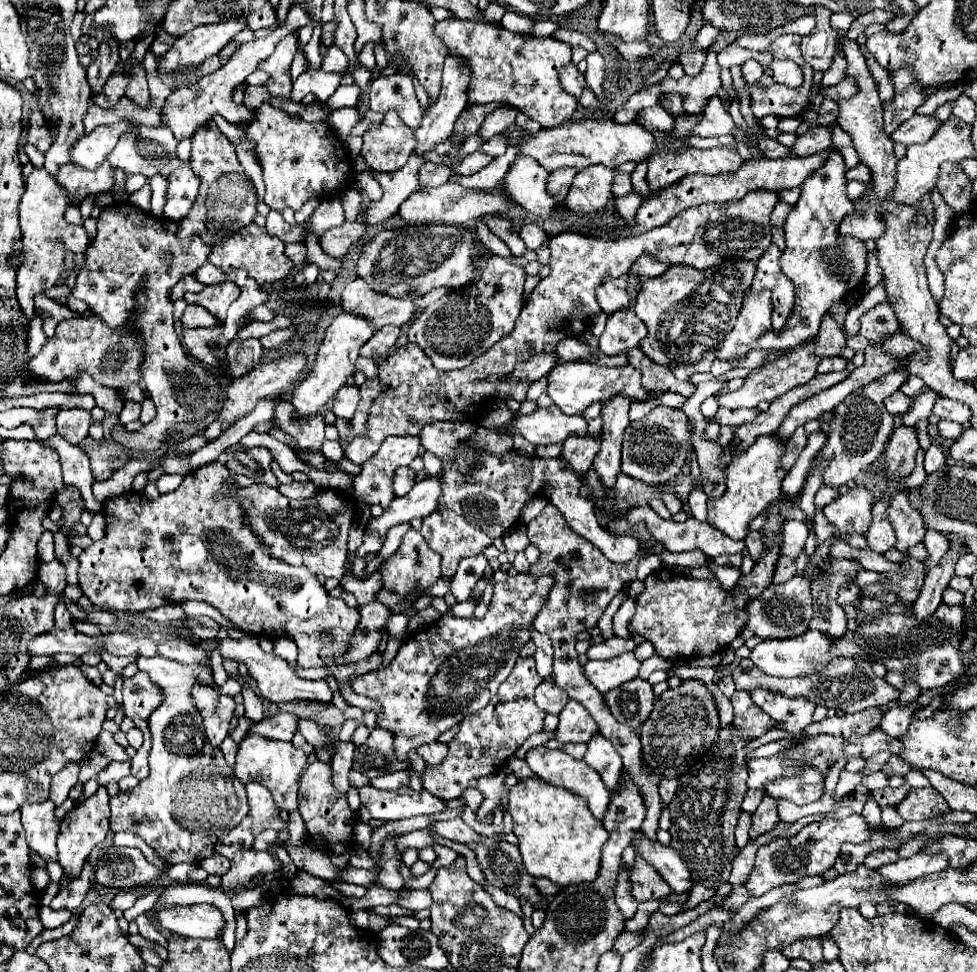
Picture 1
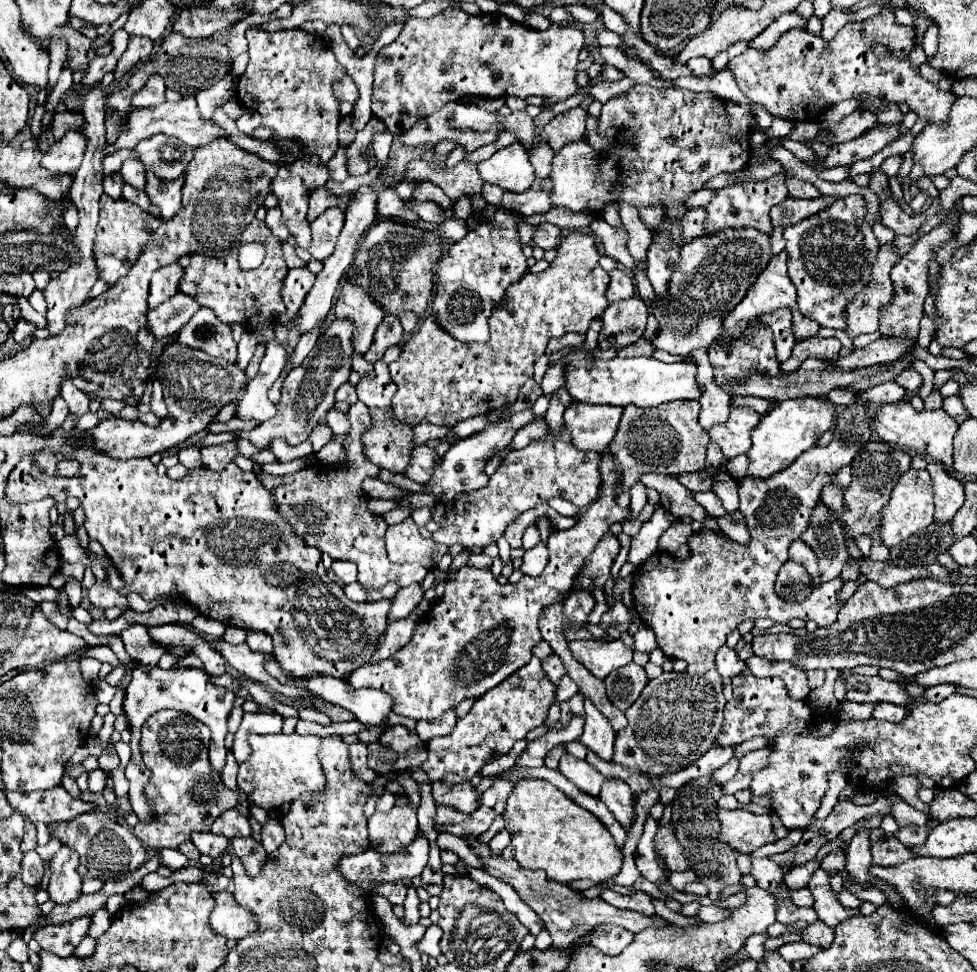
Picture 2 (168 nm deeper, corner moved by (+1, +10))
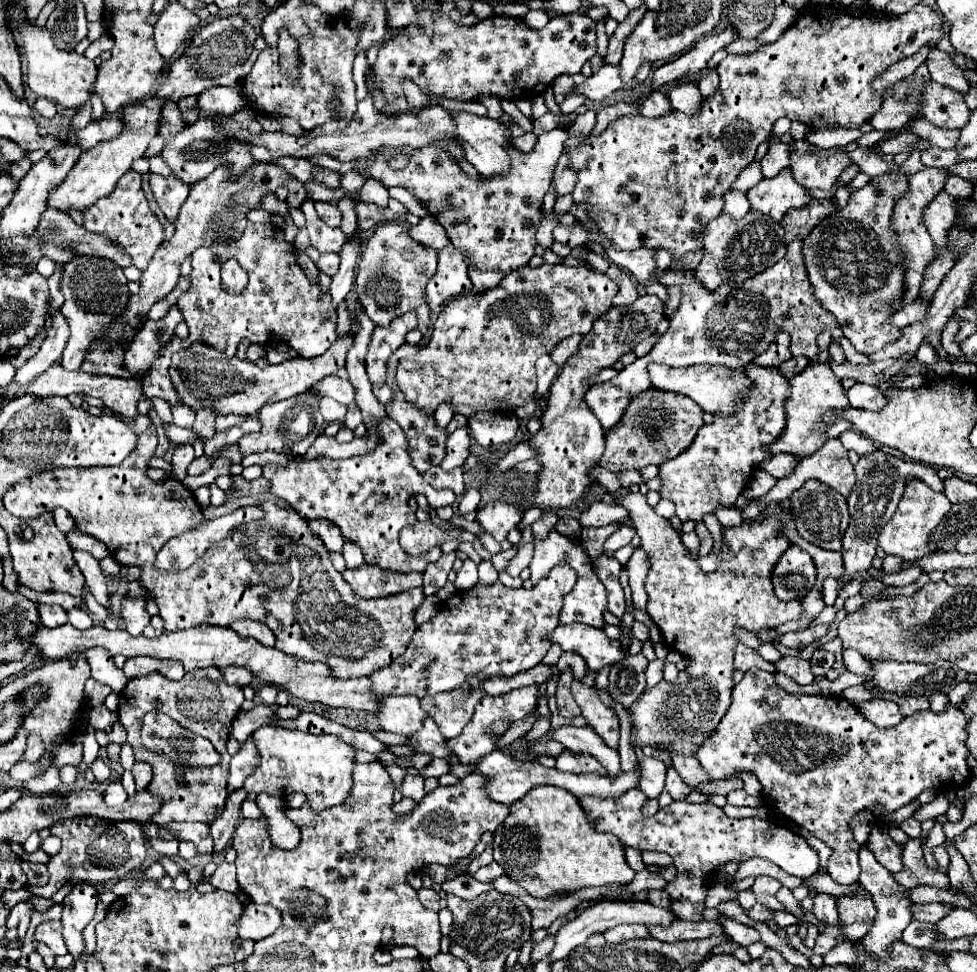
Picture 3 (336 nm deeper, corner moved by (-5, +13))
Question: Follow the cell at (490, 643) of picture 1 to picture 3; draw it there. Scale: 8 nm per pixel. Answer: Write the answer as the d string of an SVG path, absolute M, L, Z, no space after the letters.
M568 562L554 566L550 574L530 590L526 588L514 590L514 588L506 588L502 582L484 584L478 580L470 590L456 592L450 600L446 600L444 606L438 610L438 614L430 622L418 628L404 654L400 654L388 666L378 668L374 674L368 676L372 680L372 692L374 694L414 694L418 698L424 698L440 692L452 692L476 676L480 682L486 682L496 676L510 678L514 674L534 668L536 664L542 662L542 658L552 646L548 634L554 632L554 628L558 626L562 596L568 594L574 588L574 584L576 584L576 572L570 568Z

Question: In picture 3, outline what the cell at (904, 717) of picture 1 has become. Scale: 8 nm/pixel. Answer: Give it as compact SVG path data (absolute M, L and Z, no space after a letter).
M886 700L862 702L862 704L858 704L858 710L864 714L864 718L868 718L876 726L884 726L884 728L900 724L904 720L900 708L894 702L886 702Z

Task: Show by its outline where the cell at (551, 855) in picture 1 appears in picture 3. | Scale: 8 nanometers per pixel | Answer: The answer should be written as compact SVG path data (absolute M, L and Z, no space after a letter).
M536 786L518 802L510 804L510 814L494 832L494 860L500 862L504 870L508 870L506 874L510 880L518 882L536 898L550 898L564 890L572 892L584 886L602 886L610 882L626 884L634 878L634 872L624 858L624 846L618 842L618 838L608 832L596 832L592 822L586 818L578 798L556 786Z

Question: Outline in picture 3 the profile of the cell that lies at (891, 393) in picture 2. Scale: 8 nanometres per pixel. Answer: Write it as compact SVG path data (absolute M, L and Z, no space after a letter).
M854 384L848 392L848 402L852 408L862 408L862 410L882 410L882 406L886 404L886 394L878 388L878 386L870 386L870 384Z

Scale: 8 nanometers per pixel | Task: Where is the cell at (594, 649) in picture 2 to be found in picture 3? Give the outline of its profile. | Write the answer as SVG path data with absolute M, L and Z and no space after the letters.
M560 624L550 634L550 640L558 642L564 650L580 654L592 672L618 664L628 654L620 640L610 640L604 630L594 630L586 624Z

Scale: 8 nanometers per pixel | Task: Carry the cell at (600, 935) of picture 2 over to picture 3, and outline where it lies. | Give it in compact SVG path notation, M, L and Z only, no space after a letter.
M620 924L620 926L614 926L610 930L604 930L602 936L606 938L608 944L622 944L630 938L646 938L646 926L642 924Z

